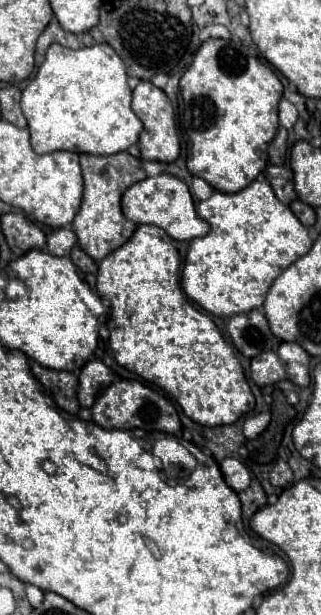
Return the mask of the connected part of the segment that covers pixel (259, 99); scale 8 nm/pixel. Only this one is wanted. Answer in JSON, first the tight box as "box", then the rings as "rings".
{"box":[179,38,282,192],"rings":[[[208,38],[180,78],[179,87],[184,100],[182,130],[192,140],[188,170],[220,192],[246,188],[268,164],[266,150],[278,130],[282,82],[256,56],[242,54],[230,40]]]}

